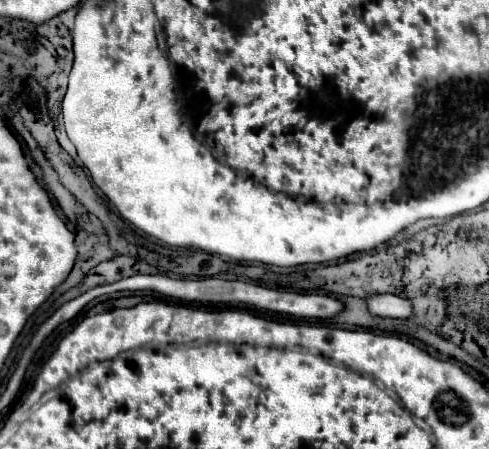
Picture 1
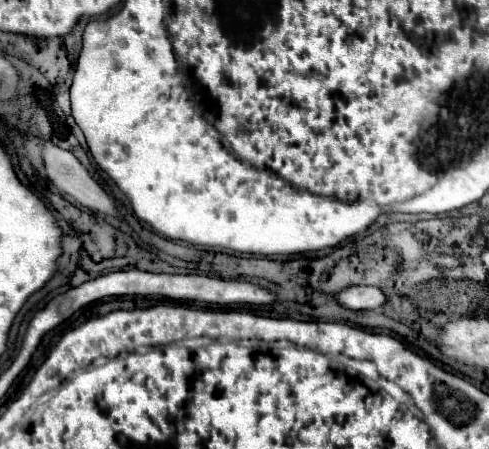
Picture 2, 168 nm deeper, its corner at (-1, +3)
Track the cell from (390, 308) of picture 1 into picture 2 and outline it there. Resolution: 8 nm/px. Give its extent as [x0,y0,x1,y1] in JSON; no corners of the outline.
[335,285,385,311]

